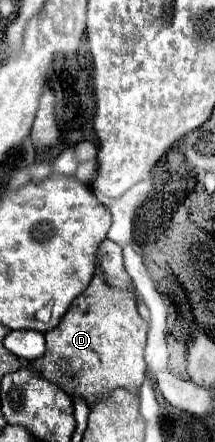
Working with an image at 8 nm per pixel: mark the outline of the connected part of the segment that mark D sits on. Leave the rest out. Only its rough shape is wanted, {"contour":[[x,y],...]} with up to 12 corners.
{"contour":[[97,272],[29,368],[91,408],[139,392],[147,324]]}

